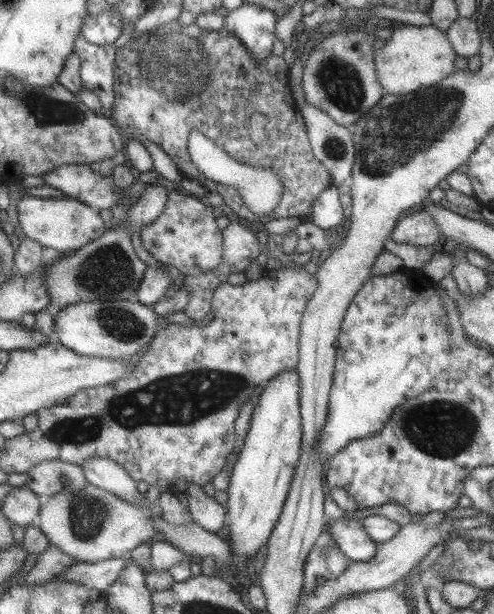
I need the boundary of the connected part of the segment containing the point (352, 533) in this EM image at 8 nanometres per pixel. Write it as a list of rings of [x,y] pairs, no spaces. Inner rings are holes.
[[[335,519],[330,524],[329,534],[336,547],[350,561],[368,561],[378,549],[377,542],[370,539],[361,521],[355,519]]]

